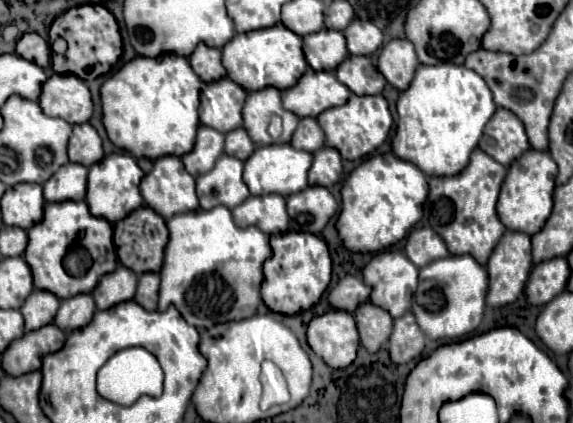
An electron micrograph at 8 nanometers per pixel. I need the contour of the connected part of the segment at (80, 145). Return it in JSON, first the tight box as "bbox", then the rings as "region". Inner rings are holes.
{"bbox":[68,123,104,167],"region":[[[90,123],[74,125],[72,137],[68,141],[68,157],[72,163],[80,163],[86,167],[98,163],[104,157],[100,135]]]}

